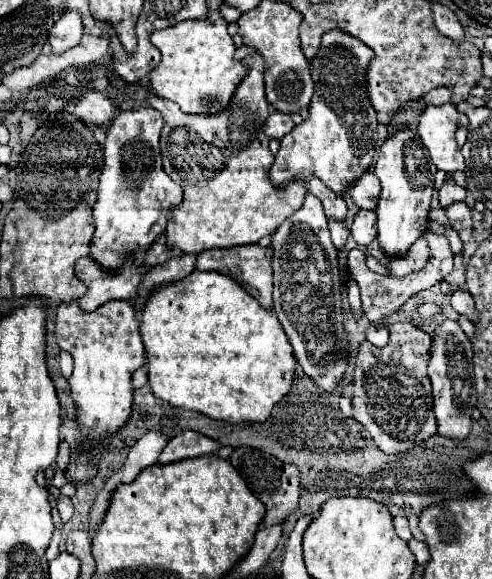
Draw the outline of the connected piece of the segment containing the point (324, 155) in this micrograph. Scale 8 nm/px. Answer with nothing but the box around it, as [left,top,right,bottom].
[269,28,379,194]

